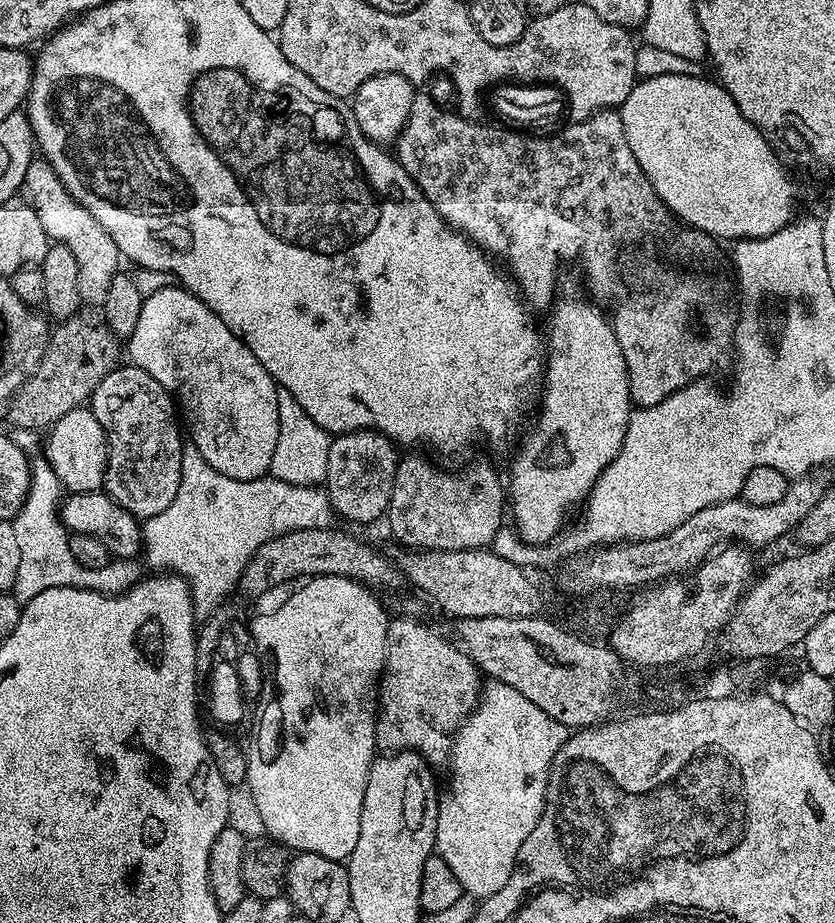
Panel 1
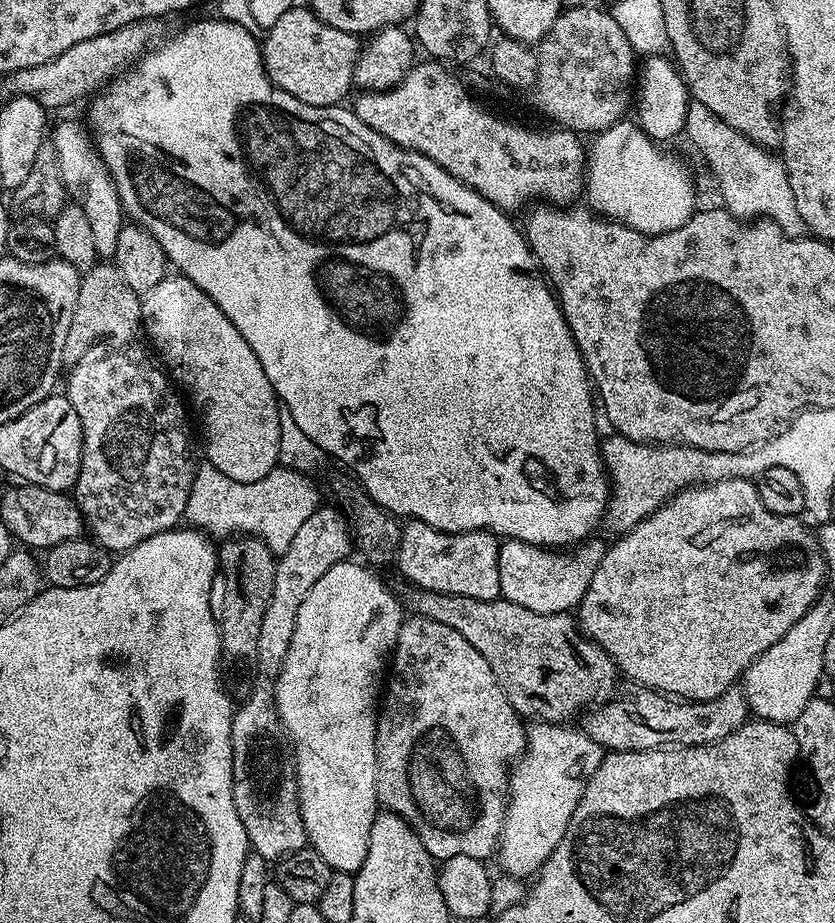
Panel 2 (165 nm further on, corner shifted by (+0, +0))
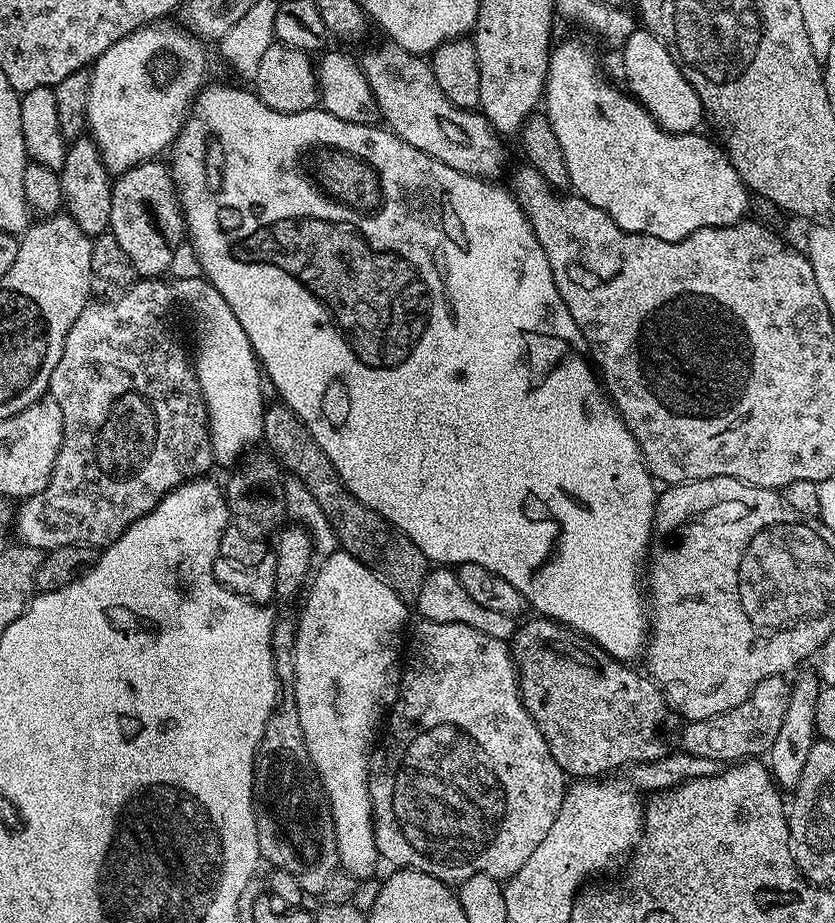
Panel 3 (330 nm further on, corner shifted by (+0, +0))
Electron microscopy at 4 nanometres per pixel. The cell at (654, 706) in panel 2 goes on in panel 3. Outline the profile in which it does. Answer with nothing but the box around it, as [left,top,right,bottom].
[683,676,790,762]

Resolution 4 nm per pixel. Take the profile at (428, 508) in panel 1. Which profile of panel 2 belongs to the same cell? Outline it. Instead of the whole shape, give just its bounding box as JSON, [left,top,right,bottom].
[394,520,501,600]

